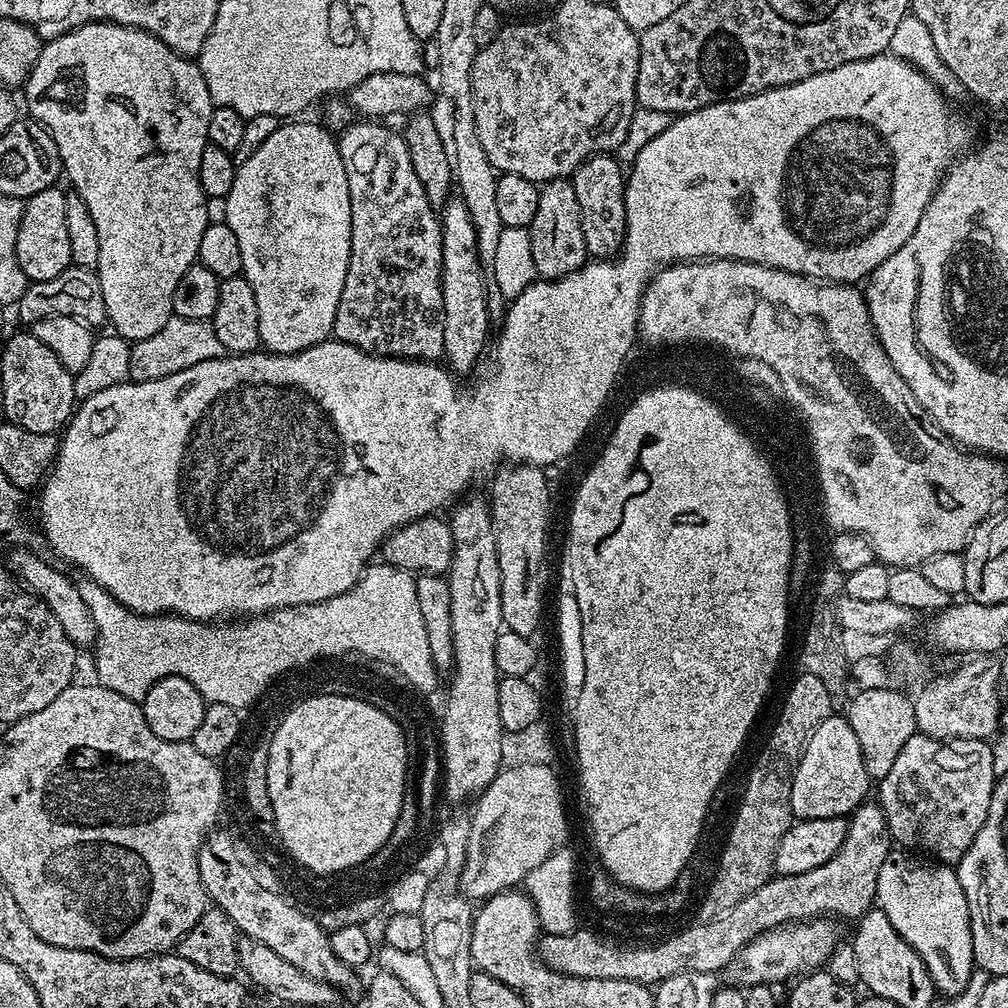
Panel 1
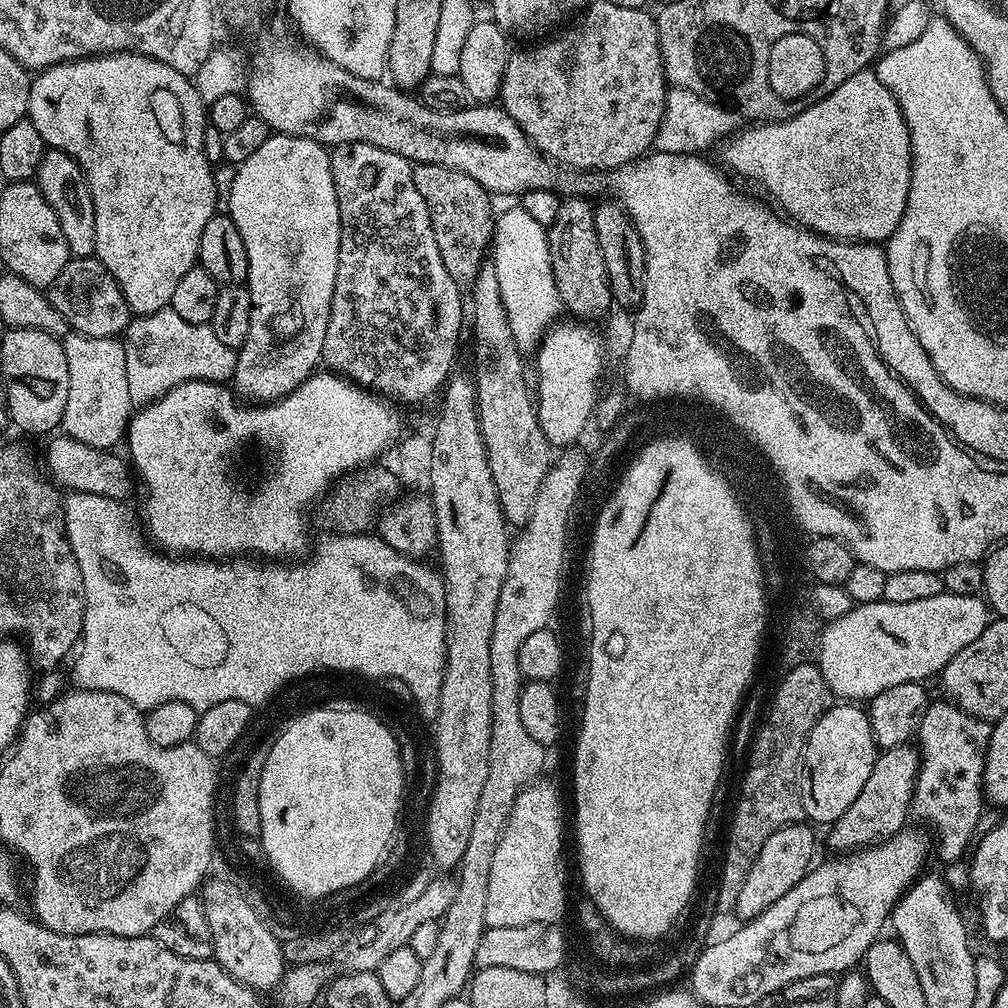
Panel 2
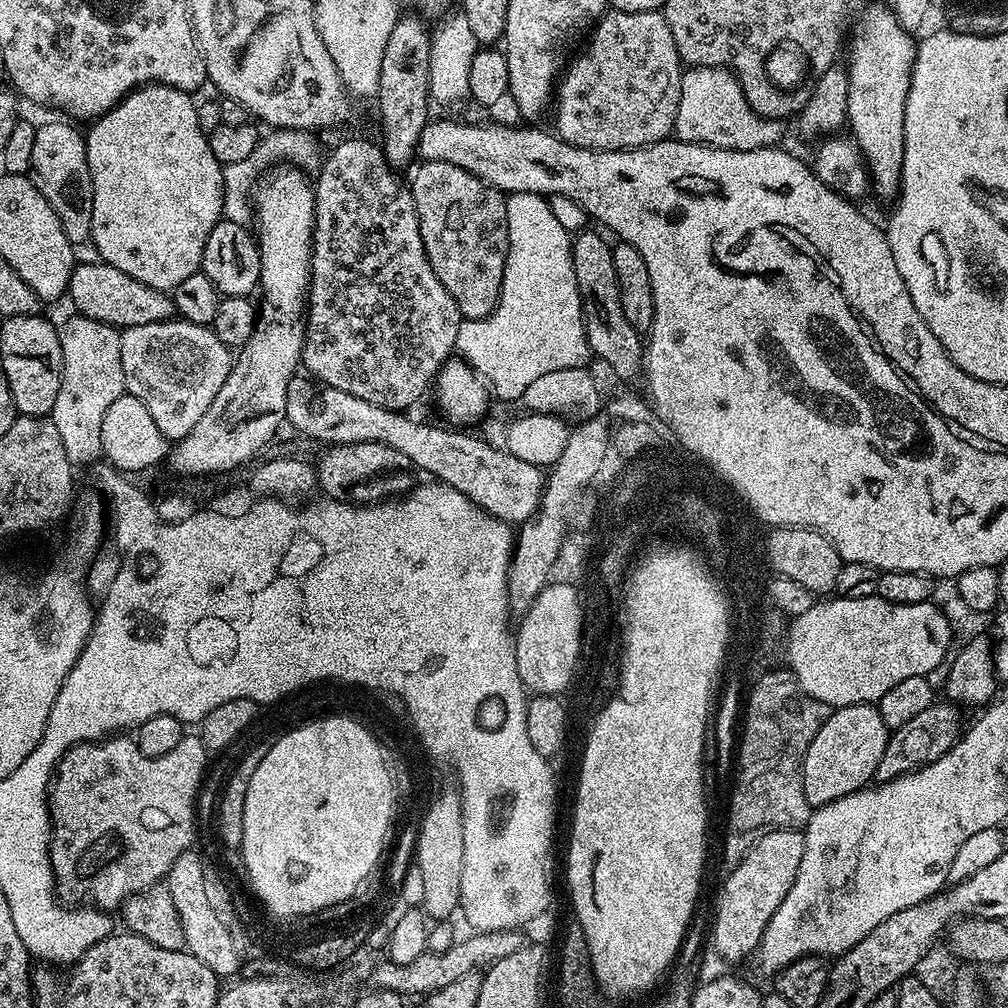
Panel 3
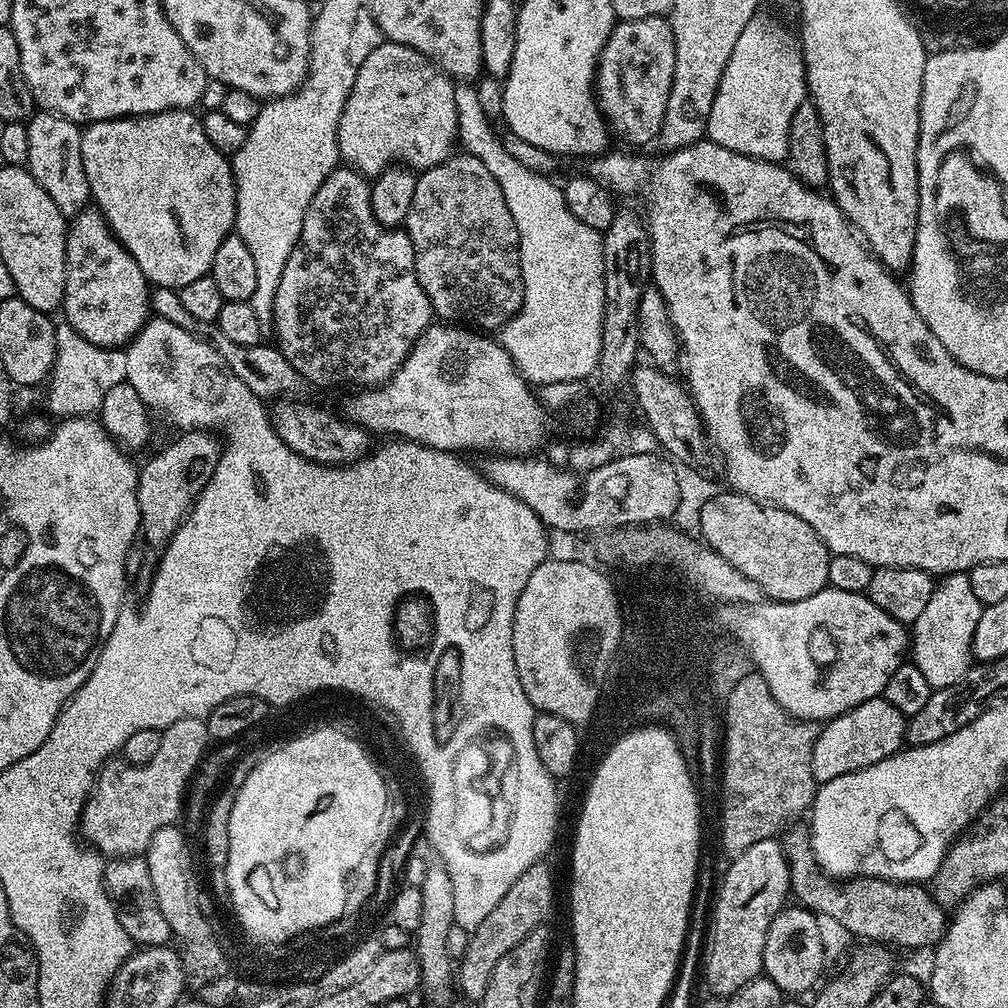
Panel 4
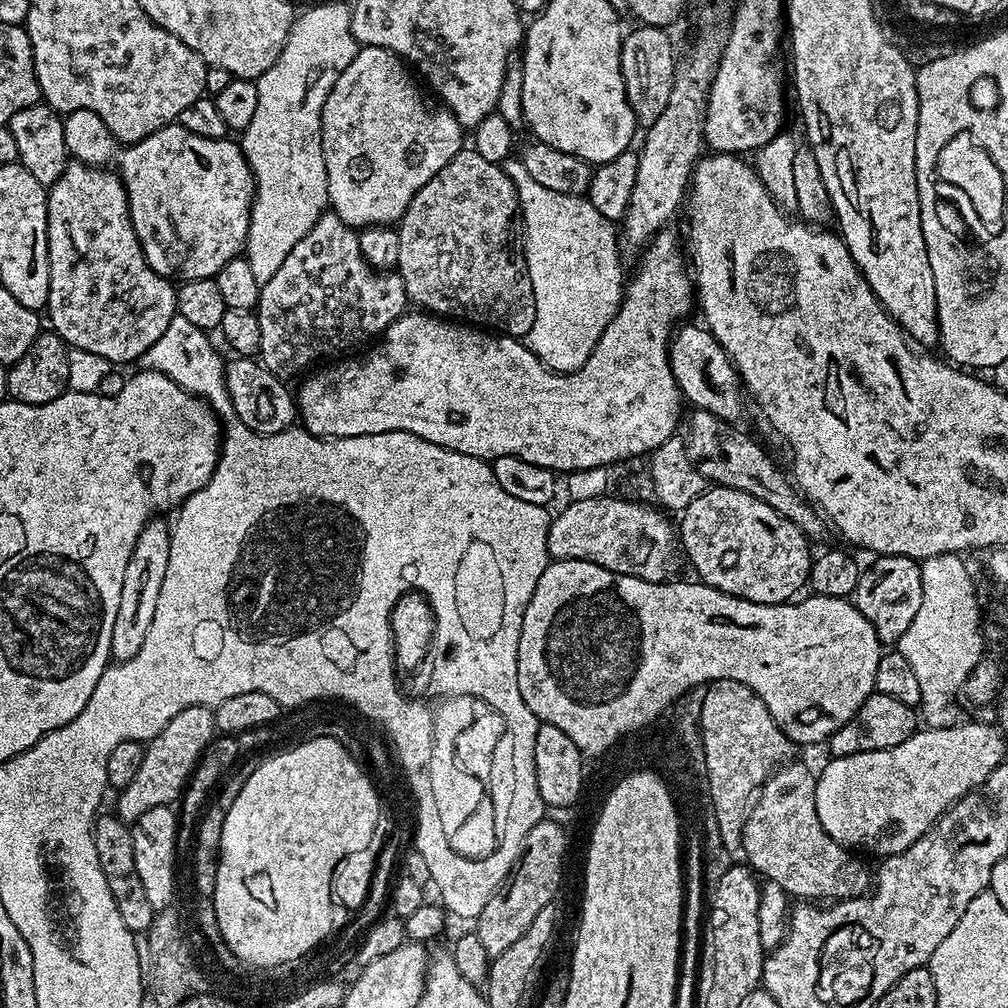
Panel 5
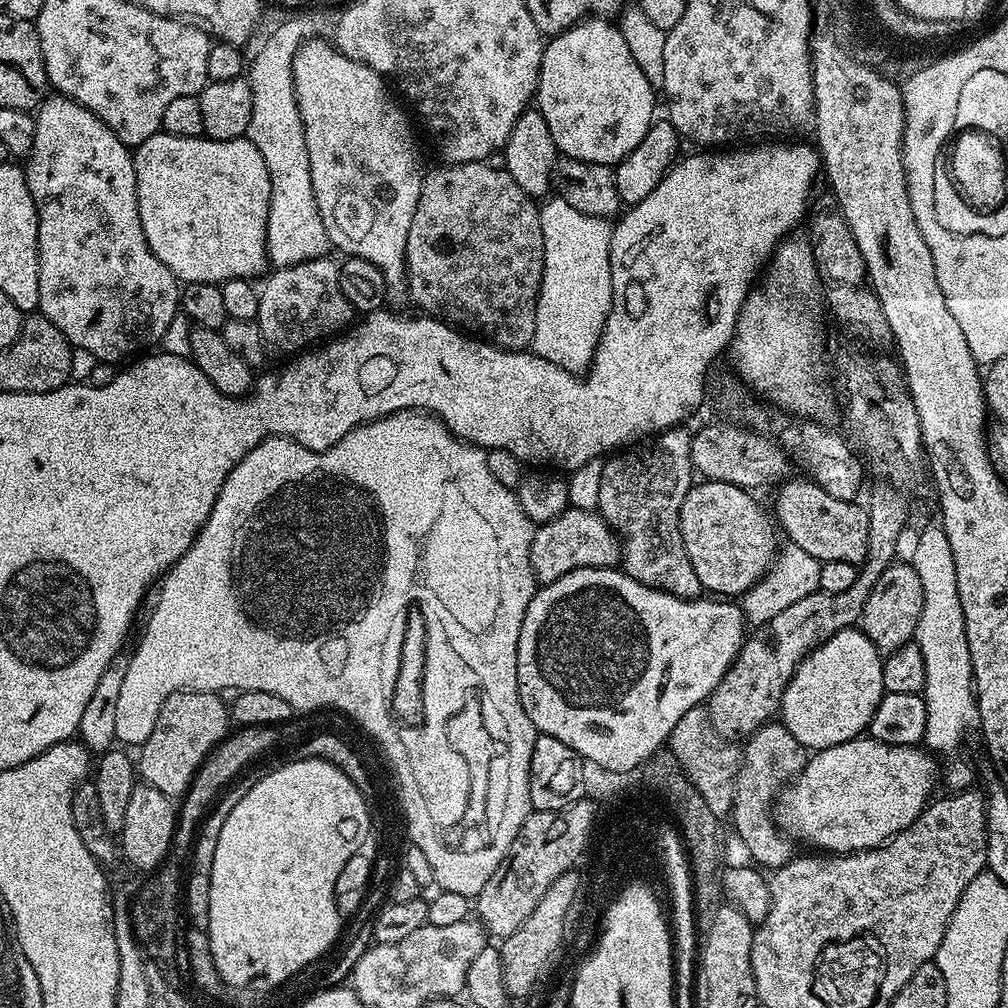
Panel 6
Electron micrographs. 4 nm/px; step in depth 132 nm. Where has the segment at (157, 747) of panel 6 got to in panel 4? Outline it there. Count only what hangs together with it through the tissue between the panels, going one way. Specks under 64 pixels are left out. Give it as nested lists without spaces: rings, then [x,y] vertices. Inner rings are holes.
[[[182,718],[160,732],[162,747],[150,762],[124,766],[119,772],[112,762],[103,764],[94,777],[92,792],[80,815],[83,839],[104,858],[147,853],[150,838],[181,819],[186,793],[196,767],[210,748],[208,725],[201,718]]]

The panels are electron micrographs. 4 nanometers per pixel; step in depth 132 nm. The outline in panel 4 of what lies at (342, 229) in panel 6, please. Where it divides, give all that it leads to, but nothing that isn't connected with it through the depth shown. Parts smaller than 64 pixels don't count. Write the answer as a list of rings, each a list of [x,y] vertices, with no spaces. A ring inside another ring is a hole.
[[[381,42],[374,50],[370,50],[370,55],[366,58],[366,62],[362,62],[362,66],[358,70],[358,78],[354,80],[354,86],[346,98],[346,106],[340,115],[340,121],[336,127],[336,137],[338,138],[338,150],[340,151],[341,161],[343,161],[347,167],[352,168],[365,178],[380,176],[387,168],[399,164],[413,170],[423,170],[425,168],[438,166],[442,161],[447,160],[449,156],[453,155],[454,149],[458,144],[456,138],[456,131],[458,130],[458,110],[454,106],[455,93],[456,84],[452,77],[447,76],[445,72],[440,71],[431,60],[427,60],[427,58],[418,50],[414,50],[410,46],[402,46],[401,44]]]

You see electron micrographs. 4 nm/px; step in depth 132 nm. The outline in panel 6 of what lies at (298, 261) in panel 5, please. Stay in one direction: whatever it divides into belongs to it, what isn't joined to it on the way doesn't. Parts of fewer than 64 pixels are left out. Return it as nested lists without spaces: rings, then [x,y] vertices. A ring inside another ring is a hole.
[[[328,259],[304,260],[289,268],[276,268],[273,276],[269,275],[263,281],[265,284],[259,289],[255,321],[260,325],[262,338],[271,351],[273,348],[276,352],[299,354],[317,342],[343,333],[353,323],[354,310],[340,289],[337,261]]]

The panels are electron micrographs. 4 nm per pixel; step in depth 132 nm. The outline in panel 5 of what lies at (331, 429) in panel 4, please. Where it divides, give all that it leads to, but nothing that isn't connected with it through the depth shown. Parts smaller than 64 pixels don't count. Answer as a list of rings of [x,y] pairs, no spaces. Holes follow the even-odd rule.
[[[236,356],[232,360],[229,359],[224,365],[224,381],[228,391],[227,403],[229,405],[232,404],[231,411],[247,428],[254,430],[260,436],[285,432],[286,429],[293,427],[297,423],[298,413],[293,393],[290,391],[290,388],[288,392],[287,386],[284,385],[287,383],[281,377],[274,375],[265,364],[260,363],[259,359],[251,356]]]

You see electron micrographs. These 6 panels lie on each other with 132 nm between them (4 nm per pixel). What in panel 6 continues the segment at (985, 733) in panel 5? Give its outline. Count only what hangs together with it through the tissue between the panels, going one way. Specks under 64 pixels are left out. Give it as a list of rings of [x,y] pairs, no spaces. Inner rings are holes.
[[[871,738],[847,740],[838,746],[821,748],[815,754],[809,755],[808,765],[796,775],[795,781],[789,782],[781,788],[780,795],[774,801],[776,827],[793,841],[799,842],[799,840],[805,840],[806,843],[813,844],[816,847],[813,849],[823,850],[828,854],[865,852],[868,848],[877,848],[879,844],[886,844],[891,836],[897,836],[899,832],[906,830],[906,826],[910,826],[910,822],[914,822],[914,818],[918,818],[918,814],[922,814],[922,810],[928,807],[934,796],[932,787],[938,784],[938,764],[936,768],[936,760],[937,757],[923,747],[910,744],[906,746],[894,746],[893,744],[883,744]]]

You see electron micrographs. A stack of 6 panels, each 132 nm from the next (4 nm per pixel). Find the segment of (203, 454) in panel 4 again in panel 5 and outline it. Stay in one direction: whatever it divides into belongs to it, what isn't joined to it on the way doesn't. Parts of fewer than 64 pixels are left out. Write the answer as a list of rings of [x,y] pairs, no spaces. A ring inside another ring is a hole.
[[[153,518],[144,525],[138,542],[134,542],[134,554],[126,562],[126,575],[122,578],[122,598],[118,598],[118,614],[114,618],[114,631],[110,634],[112,647],[111,659],[119,662],[128,660],[146,642],[146,633],[154,622],[154,610],[158,607],[158,594],[162,591],[162,582],[166,578],[166,565],[170,563],[169,521]]]

